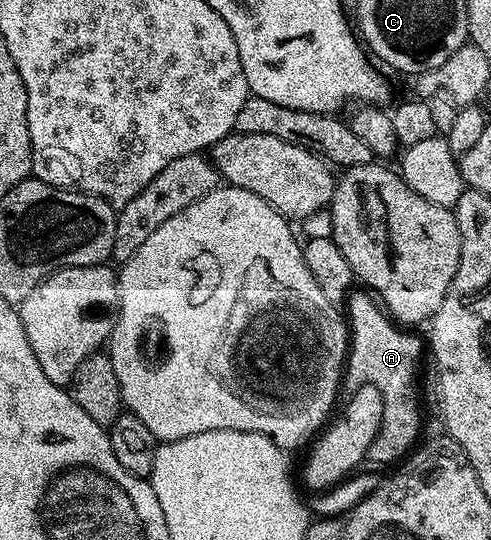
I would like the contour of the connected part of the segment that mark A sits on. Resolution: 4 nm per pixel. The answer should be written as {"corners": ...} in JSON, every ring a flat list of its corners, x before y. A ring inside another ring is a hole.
{"corners":[[353,291,347,297,347,308,346,321,350,329,347,359,360,360,364,367,363,383,374,385,378,394,382,394,382,426,374,442,370,442,367,459,376,464,392,464,402,459,420,436,420,388,416,385,416,375,420,372,420,340,408,333,411,331,393,323,387,311,367,291]]}

